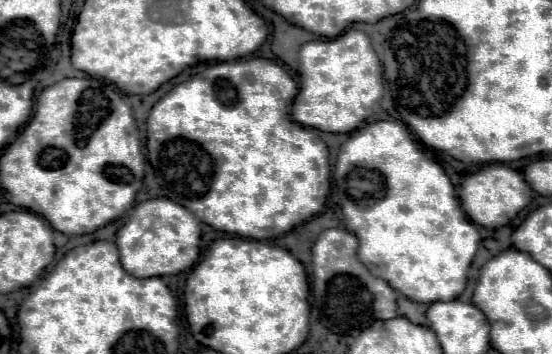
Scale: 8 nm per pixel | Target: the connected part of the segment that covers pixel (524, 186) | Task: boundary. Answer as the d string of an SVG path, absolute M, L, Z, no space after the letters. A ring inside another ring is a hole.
M485 164L463 180L459 198L463 210L475 224L481 224L485 228L499 228L509 224L531 202L533 190L529 190L529 184L521 172L505 164Z

